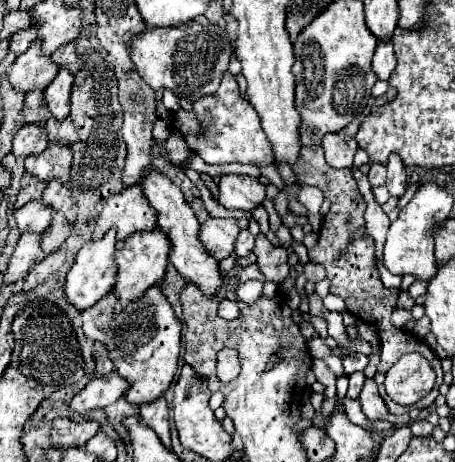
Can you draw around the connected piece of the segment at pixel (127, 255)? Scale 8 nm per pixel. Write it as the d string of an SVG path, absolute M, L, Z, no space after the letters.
M158 227L152 229L152 231L134 233L128 239L118 243L118 249L116 249L118 275L116 275L116 285L114 285L114 291L120 297L118 305L116 305L118 313L120 313L120 309L124 309L124 305L128 305L128 301L134 301L136 297L142 297L148 287L162 283L164 271L166 271L166 265L168 265L170 247L172 247L170 239Z

